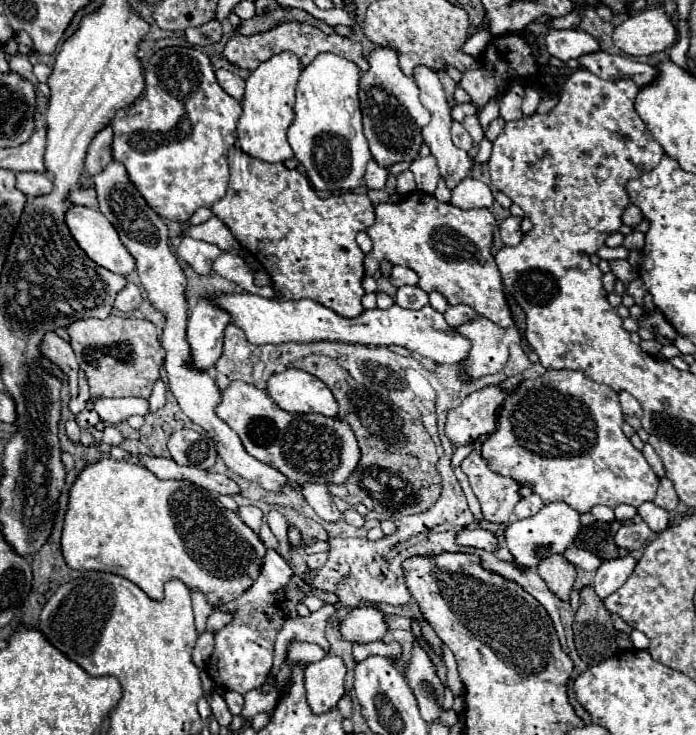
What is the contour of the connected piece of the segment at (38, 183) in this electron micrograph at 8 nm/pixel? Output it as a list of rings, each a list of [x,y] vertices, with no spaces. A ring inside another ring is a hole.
[[[18,172],[16,174],[16,188],[24,192],[28,198],[50,194],[52,192],[52,182],[46,174],[40,172]]]

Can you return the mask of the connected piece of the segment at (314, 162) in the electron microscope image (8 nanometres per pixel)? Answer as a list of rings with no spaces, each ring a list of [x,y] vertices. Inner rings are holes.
[[[318,54],[300,74],[288,142],[316,190],[356,190],[362,184],[366,164],[372,160],[368,142],[362,134],[358,80],[360,68],[336,54]]]

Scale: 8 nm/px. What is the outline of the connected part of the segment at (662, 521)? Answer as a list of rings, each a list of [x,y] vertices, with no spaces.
[[[644,502],[638,506],[638,514],[642,516],[642,520],[650,526],[652,532],[662,532],[668,528],[668,512],[662,510],[660,506],[656,506],[654,502]]]

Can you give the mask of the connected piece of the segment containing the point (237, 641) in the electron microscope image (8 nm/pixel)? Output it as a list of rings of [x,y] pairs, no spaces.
[[[268,550],[262,572],[258,580],[252,584],[252,588],[220,608],[224,612],[234,612],[234,618],[228,626],[224,626],[220,632],[214,634],[216,646],[206,670],[218,686],[226,690],[234,690],[238,694],[246,694],[248,690],[254,690],[264,684],[274,658],[274,636],[284,622],[274,592],[278,588],[288,586],[290,578],[292,578],[292,568],[286,564],[286,560],[278,552]]]

